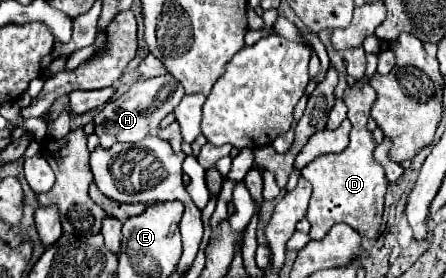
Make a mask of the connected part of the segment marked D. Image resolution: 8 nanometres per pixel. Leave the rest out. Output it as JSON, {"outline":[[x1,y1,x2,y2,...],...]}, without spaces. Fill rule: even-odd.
{"outline":[[367,54,367,72,363,80,357,80,353,86,347,88,347,108,349,108,349,146,339,154,325,154,313,160,309,166,303,168,303,176,311,182,313,194,307,210,307,220,311,224,311,240,321,240,329,228,337,222,345,222,355,228,363,238,375,238,381,228,381,214,383,214,383,196,387,190,387,178,383,168,373,160,373,134,367,130,369,112,377,98,375,90,365,84,369,76,377,70,377,56]]}

